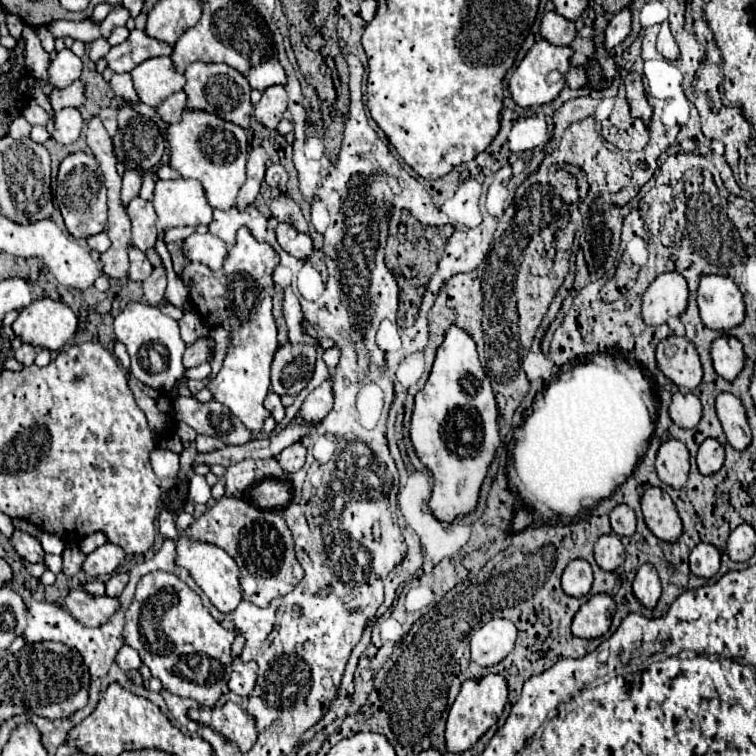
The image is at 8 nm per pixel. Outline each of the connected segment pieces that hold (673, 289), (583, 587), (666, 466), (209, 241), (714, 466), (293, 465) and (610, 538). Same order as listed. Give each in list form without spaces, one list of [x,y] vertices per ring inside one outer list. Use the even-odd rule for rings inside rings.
[[[660,274],[644,294],[644,322],[656,326],[672,316],[680,316],[688,306],[688,296],[688,282],[682,274]]]
[[[574,560],[566,566],[562,574],[562,590],[568,596],[586,596],[592,586],[592,568],[586,560]]]
[[[668,440],[660,446],[656,456],[656,472],[658,478],[672,488],[680,490],[688,482],[690,472],[690,452],[684,442],[680,440]]]
[[[194,232],[192,236],[188,236],[184,240],[182,252],[192,262],[202,262],[202,264],[206,264],[212,270],[220,270],[224,266],[228,248],[226,248],[226,244],[218,236],[214,236],[210,232],[204,232],[204,234]]]
[[[708,438],[708,440],[702,442],[702,446],[698,450],[698,456],[696,456],[698,470],[702,474],[718,472],[722,468],[724,460],[726,460],[726,450],[724,450],[724,444],[720,440]]]
[[[302,442],[290,444],[286,450],[280,452],[278,462],[282,464],[282,468],[284,468],[286,472],[296,472],[296,470],[300,470],[300,468],[304,466],[304,462],[306,462],[306,446],[304,446]]]
[[[604,534],[602,538],[598,538],[598,542],[594,546],[594,558],[602,570],[612,572],[626,558],[624,544],[620,542],[620,538],[616,534]]]

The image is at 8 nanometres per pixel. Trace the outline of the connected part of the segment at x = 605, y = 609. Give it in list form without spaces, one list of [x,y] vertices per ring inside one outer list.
[[[594,594],[588,598],[572,620],[572,634],[578,638],[598,638],[608,632],[616,602],[610,594]]]

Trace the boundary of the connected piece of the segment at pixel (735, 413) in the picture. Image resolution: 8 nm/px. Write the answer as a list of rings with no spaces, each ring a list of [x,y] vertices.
[[[724,392],[716,398],[716,412],[726,432],[726,442],[740,452],[746,450],[750,446],[752,430],[750,430],[742,402],[736,396]]]

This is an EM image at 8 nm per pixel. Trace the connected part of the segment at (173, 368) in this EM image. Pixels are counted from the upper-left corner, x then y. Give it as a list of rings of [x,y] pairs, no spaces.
[[[132,302],[128,304],[116,318],[114,318],[114,334],[116,340],[122,342],[130,354],[132,366],[130,372],[146,386],[154,390],[170,390],[176,380],[182,378],[184,366],[182,366],[182,354],[184,354],[184,340],[180,336],[178,322],[170,316],[162,314],[156,306]]]

